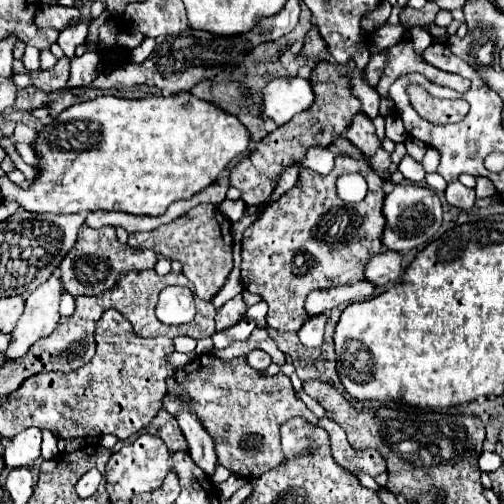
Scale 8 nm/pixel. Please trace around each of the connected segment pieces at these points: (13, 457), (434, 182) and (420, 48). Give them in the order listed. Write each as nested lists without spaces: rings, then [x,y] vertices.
[[[27,428],[19,432],[15,438],[5,442],[5,468],[23,468],[31,464],[39,456],[41,448],[41,430],[39,428]]]
[[[433,172],[433,174],[427,174],[425,182],[427,182],[427,186],[429,186],[431,190],[435,190],[435,192],[445,192],[445,188],[447,188],[447,182],[445,182],[445,178],[443,178],[441,174],[437,174],[437,172]]]
[[[411,28],[409,30],[409,34],[411,34],[411,40],[413,40],[413,48],[419,52],[419,56],[425,52],[425,48],[433,42],[431,40],[431,34],[429,32],[425,32],[425,30],[421,30],[421,28]]]

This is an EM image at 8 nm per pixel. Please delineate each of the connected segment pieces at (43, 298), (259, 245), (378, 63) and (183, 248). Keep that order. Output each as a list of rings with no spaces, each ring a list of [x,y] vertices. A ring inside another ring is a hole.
[[[51,274],[47,282],[37,286],[25,302],[25,312],[13,330],[13,342],[5,352],[7,360],[19,358],[39,338],[49,336],[59,322],[59,298],[63,292],[61,278]]]
[[[337,156],[335,168],[331,174],[321,176],[313,170],[303,170],[299,174],[299,180],[293,190],[285,192],[277,202],[273,202],[261,218],[257,218],[251,228],[245,230],[243,234],[243,262],[241,262],[241,278],[243,286],[259,294],[267,304],[267,326],[275,330],[293,330],[297,332],[301,324],[309,316],[305,316],[305,300],[309,292],[321,290],[321,288],[331,288],[339,284],[353,284],[363,280],[365,276],[365,264],[371,260],[371,256],[379,254],[385,250],[381,242],[381,232],[385,232],[385,216],[383,216],[383,202],[385,202],[385,192],[383,192],[383,180],[375,172],[361,172],[361,160],[349,158],[349,156]],[[357,172],[361,174],[367,184],[369,192],[367,198],[363,198],[357,204],[347,204],[337,196],[335,182],[341,174],[351,174]]]
[[[387,50],[373,54],[371,60],[369,60],[369,64],[367,64],[367,68],[363,70],[363,78],[365,78],[365,80],[371,80],[373,86],[377,86],[377,82],[379,82],[381,76],[383,76],[385,64],[387,64]]]
[[[199,204],[187,214],[163,224],[151,232],[129,234],[131,248],[149,248],[163,258],[175,258],[183,262],[183,274],[193,282],[195,294],[209,300],[227,280],[233,268],[233,237],[231,222],[213,204]]]

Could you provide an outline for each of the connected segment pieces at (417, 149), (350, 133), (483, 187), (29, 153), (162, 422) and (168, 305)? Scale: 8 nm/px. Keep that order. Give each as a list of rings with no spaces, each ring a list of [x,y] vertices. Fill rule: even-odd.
[[[408,137],[405,140],[405,146],[407,146],[407,154],[411,154],[411,156],[413,156],[413,158],[418,162],[422,161],[428,148],[426,144],[423,144],[423,142],[411,137]]]
[[[357,112],[357,116],[353,116],[353,120],[347,128],[347,138],[367,156],[373,156],[375,150],[381,146],[379,138],[375,134],[373,120],[365,112]]]
[[[477,176],[475,192],[477,192],[477,198],[487,198],[487,196],[497,194],[497,190],[495,190],[495,188],[493,188],[493,184],[491,184],[491,180],[487,180],[485,176]]]
[[[17,144],[15,148],[17,148],[17,152],[23,156],[23,160],[25,160],[27,164],[33,164],[33,166],[37,166],[37,164],[41,162],[41,158],[37,156],[37,152],[35,152],[31,146],[27,146],[27,144]]]
[[[163,408],[151,420],[151,424],[147,426],[147,432],[161,436],[165,440],[165,444],[169,448],[173,448],[173,452],[177,452],[177,450],[189,452],[189,448],[185,444],[185,436],[183,436],[183,432],[181,432],[175,416],[169,416],[169,412],[165,412]]]
[[[169,286],[161,290],[157,302],[157,318],[163,324],[187,324],[195,318],[193,292],[183,286]]]

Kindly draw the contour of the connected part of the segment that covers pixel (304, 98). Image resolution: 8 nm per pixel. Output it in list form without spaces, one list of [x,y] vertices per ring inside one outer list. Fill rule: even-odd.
[[[275,78],[263,90],[263,116],[279,126],[311,108],[313,84],[305,78]]]

